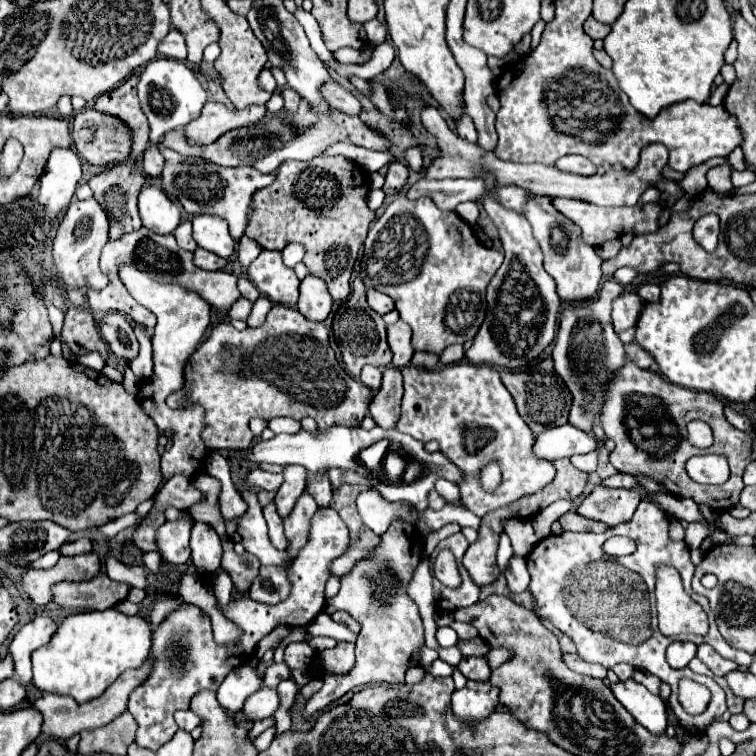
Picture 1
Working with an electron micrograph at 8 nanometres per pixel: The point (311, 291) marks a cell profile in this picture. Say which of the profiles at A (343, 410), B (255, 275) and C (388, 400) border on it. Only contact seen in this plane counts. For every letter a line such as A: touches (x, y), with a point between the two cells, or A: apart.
A: touches (307, 317)
B: touches (298, 293)
C: apart

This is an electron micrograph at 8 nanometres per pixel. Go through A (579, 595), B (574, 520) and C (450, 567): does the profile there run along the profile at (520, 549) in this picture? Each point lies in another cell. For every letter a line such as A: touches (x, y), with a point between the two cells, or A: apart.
A: touches (532, 548)
B: apart
C: apart

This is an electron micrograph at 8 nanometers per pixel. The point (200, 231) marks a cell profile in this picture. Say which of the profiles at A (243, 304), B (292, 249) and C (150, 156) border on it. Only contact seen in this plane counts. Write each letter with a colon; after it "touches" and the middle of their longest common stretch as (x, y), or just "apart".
A: apart
B: apart
C: apart

